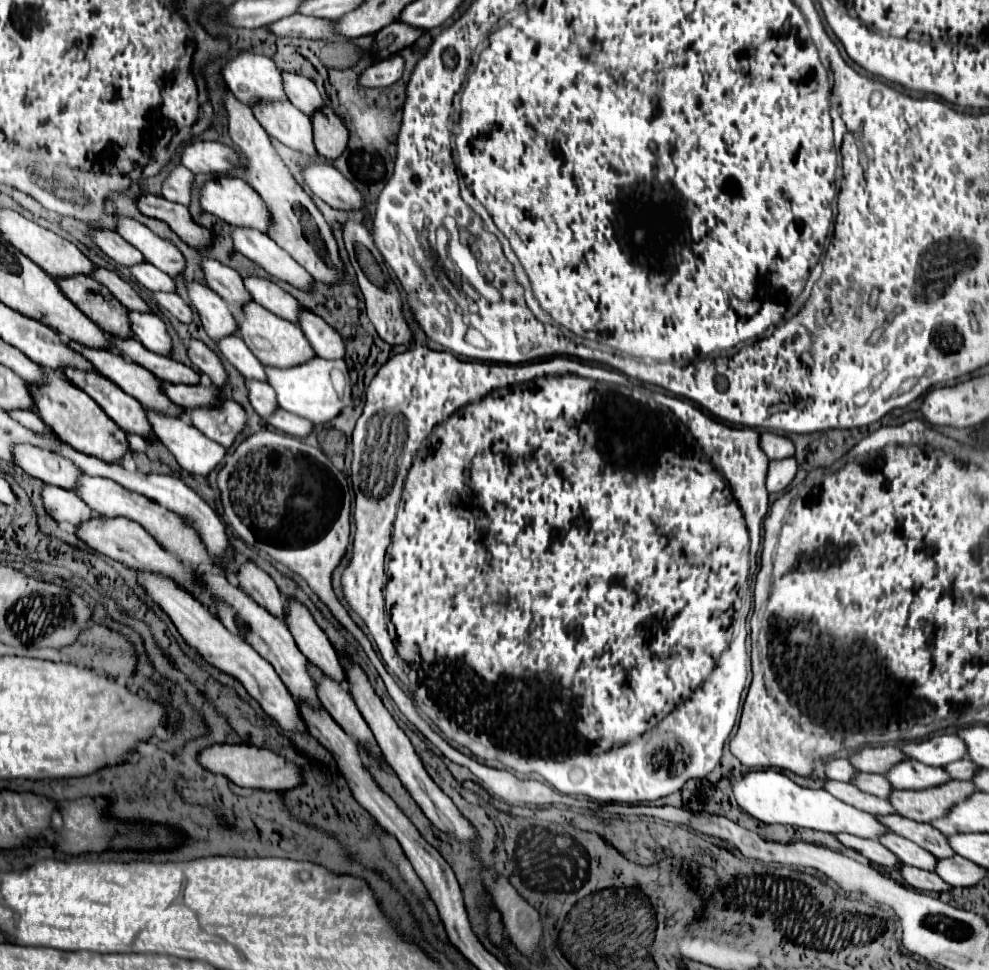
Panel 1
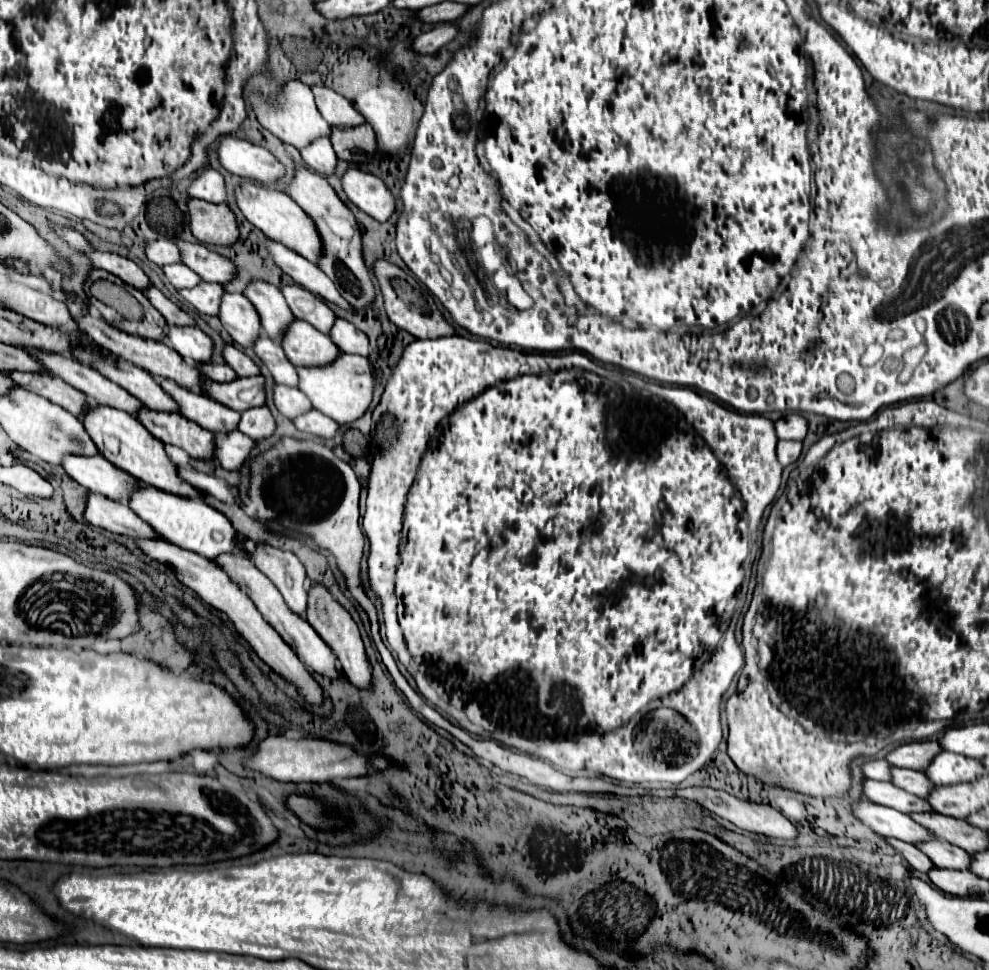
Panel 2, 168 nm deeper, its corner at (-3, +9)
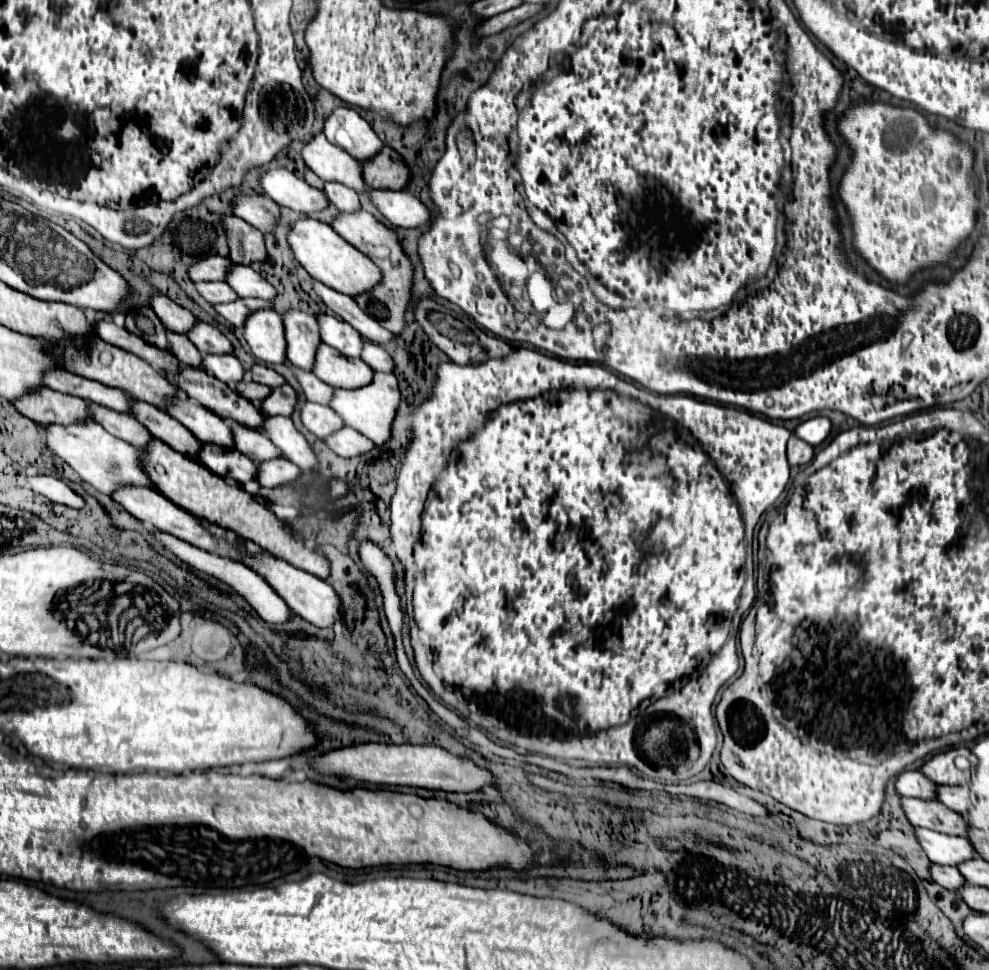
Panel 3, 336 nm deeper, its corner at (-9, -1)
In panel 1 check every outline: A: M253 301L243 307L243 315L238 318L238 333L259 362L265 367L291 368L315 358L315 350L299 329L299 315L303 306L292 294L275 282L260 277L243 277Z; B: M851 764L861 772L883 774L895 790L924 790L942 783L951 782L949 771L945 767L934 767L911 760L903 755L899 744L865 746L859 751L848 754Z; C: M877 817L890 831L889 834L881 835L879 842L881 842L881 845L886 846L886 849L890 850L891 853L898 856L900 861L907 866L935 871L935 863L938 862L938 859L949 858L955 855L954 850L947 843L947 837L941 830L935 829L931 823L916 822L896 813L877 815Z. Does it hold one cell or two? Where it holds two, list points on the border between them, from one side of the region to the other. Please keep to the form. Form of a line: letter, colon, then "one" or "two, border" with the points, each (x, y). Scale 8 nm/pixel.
A: two, border (253, 301), (276, 314), (298, 325)
B: two, border (908, 759), (896, 763), (885, 775)
C: two, border (890, 832), (895, 832), (910, 839), (929, 851), (937, 859)

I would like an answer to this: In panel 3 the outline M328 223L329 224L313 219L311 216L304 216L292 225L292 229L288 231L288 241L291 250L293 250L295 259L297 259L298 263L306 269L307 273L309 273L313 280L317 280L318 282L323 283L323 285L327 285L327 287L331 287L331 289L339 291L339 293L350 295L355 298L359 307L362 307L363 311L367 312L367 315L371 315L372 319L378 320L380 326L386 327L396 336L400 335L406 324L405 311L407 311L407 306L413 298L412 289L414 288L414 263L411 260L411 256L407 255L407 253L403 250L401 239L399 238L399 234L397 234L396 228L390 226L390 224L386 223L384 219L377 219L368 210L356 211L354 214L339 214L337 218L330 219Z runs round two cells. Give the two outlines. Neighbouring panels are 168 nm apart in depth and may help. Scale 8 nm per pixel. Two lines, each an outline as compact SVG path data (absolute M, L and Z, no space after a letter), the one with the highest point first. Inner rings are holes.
M368 210L356 211L354 214L339 214L337 218L330 219L328 223L334 231L343 236L343 239L351 243L353 247L362 251L363 254L381 268L383 279L373 291L362 293L355 297L355 301L367 315L378 320L382 327L386 327L396 336L400 335L405 327L405 311L410 304L414 288L414 263L411 256L403 250L401 239L396 228L379 220Z
M304 216L297 220L288 231L288 241L295 259L313 280L317 280L339 293L355 298L362 293L373 291L383 279L381 268L337 234L330 224Z

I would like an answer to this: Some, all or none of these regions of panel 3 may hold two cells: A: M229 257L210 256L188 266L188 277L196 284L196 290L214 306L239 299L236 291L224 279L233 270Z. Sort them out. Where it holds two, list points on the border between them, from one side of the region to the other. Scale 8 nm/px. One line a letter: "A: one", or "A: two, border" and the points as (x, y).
A: two, border (224, 280), (209, 281), (195, 283)

